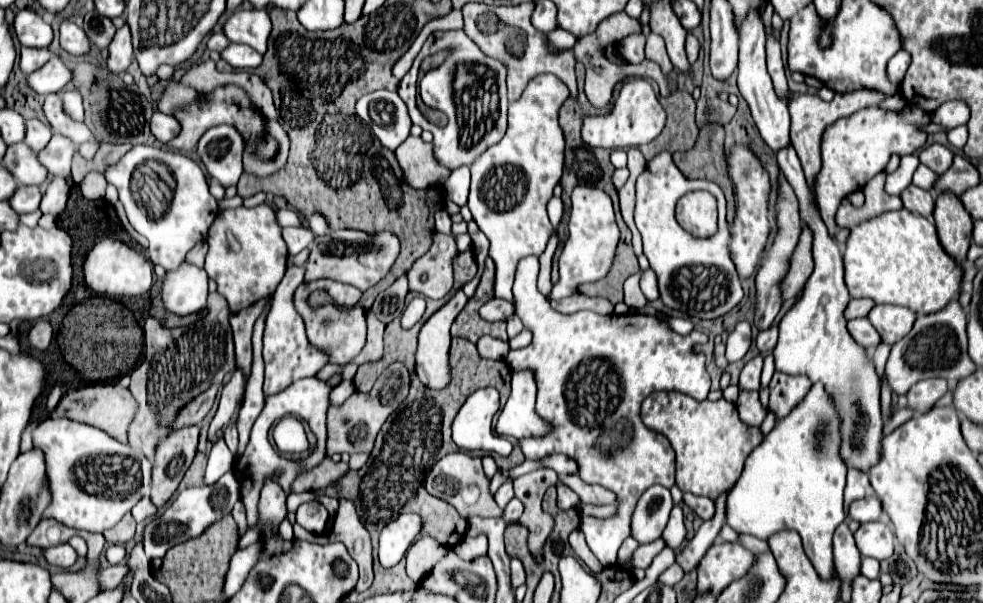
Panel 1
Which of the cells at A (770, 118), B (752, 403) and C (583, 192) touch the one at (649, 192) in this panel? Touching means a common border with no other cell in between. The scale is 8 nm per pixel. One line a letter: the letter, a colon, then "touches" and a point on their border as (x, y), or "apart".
A: apart
B: apart
C: apart

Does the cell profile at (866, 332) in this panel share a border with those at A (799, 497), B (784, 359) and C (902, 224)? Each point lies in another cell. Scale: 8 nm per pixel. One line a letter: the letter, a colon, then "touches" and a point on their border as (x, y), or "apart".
A: apart
B: touches (853, 338)
C: apart

